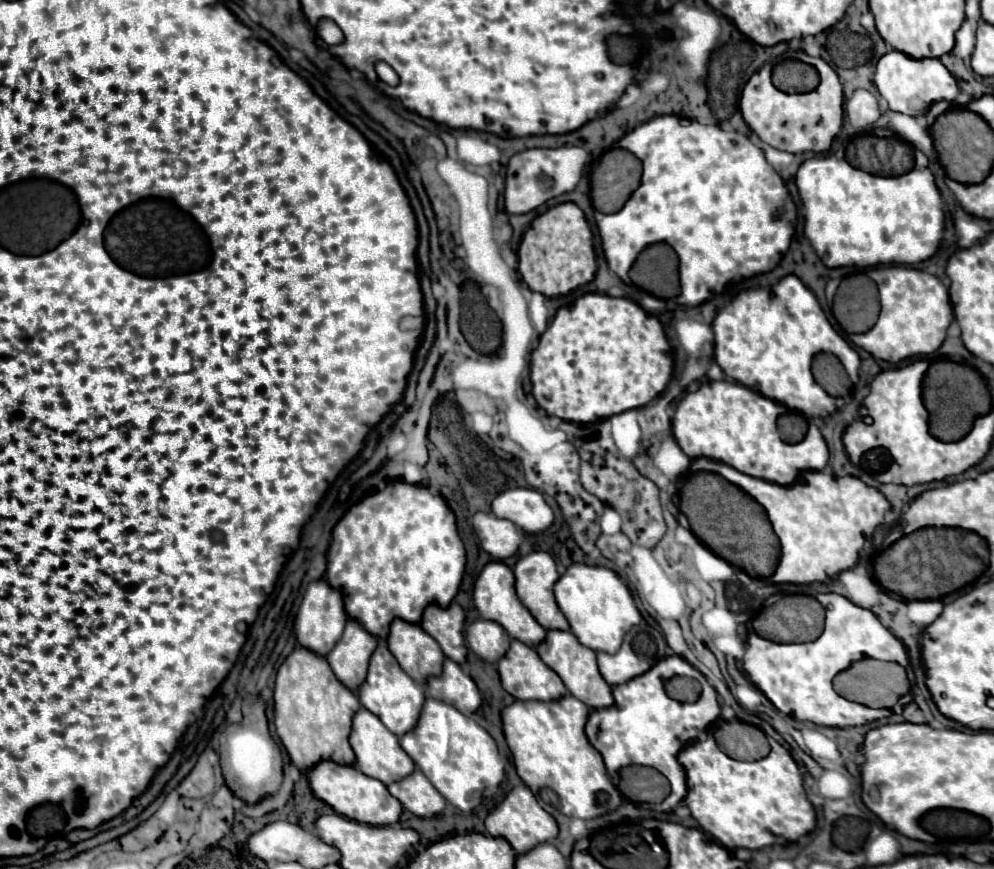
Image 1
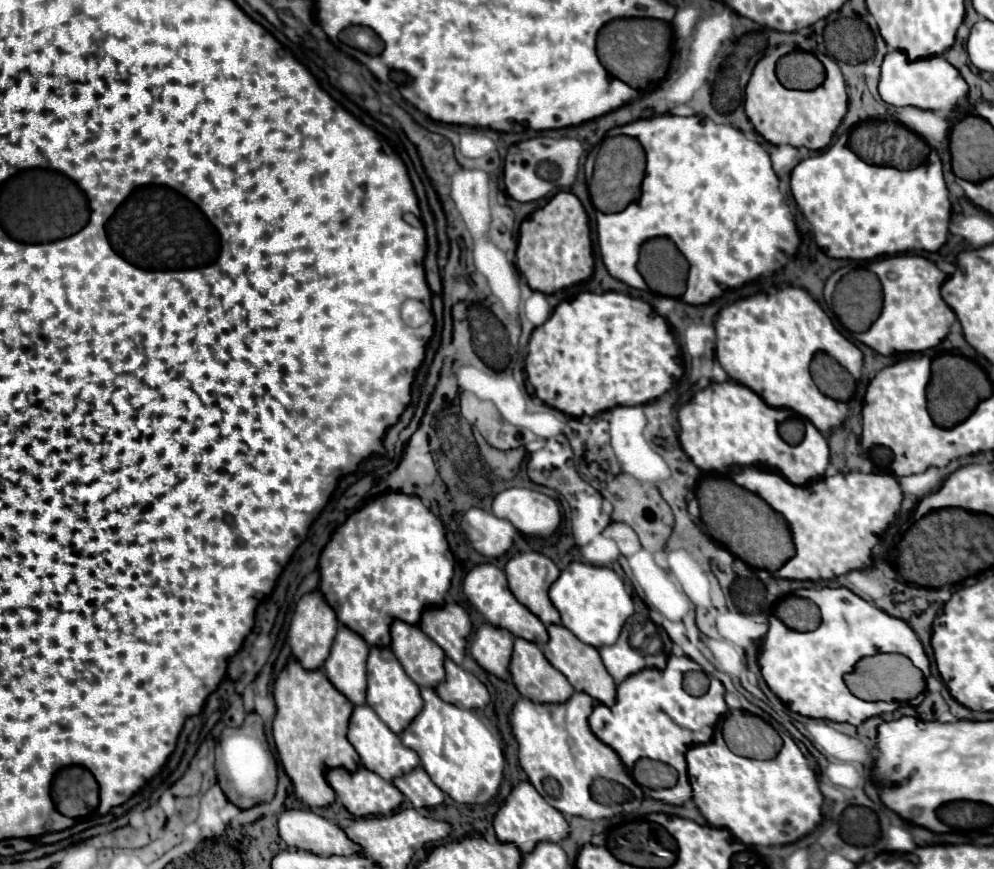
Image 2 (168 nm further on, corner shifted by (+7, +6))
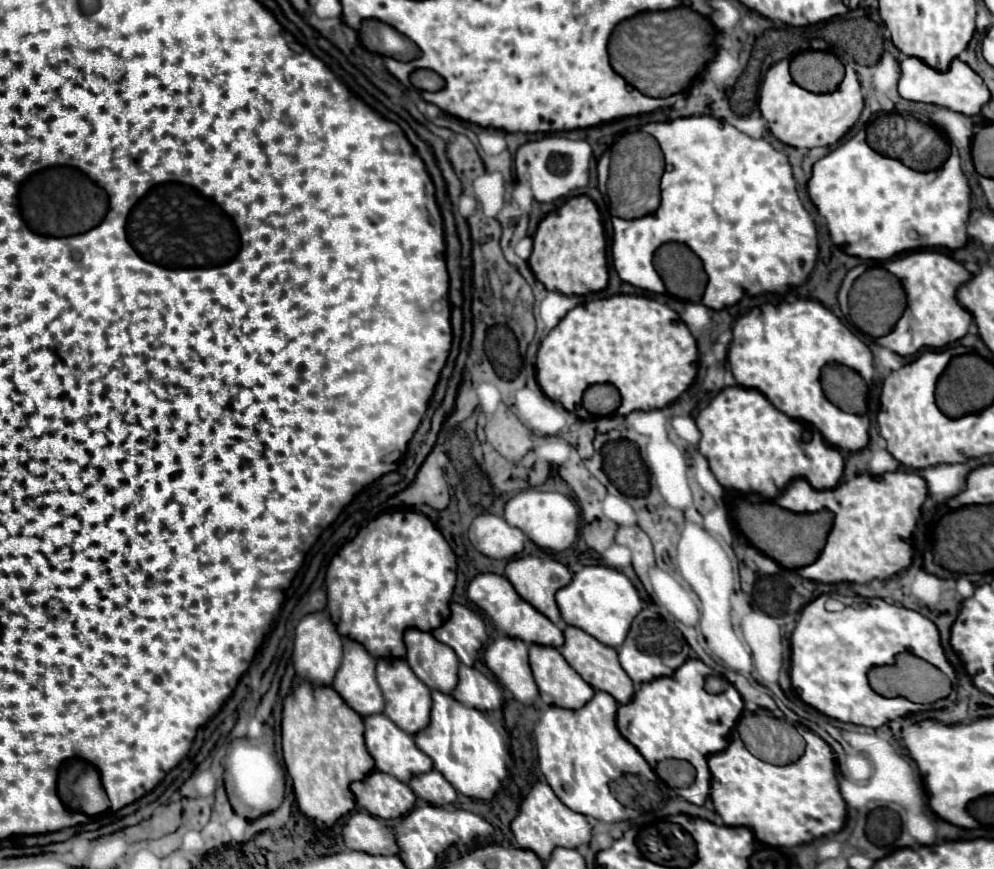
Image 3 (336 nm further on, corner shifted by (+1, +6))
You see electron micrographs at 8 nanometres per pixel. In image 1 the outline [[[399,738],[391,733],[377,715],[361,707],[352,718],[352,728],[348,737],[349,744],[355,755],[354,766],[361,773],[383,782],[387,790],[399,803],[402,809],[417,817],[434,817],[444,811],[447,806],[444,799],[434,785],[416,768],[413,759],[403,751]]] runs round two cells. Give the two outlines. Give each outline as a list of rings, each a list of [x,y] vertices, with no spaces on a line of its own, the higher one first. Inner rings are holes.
[[[362,706],[361,709],[354,713],[352,728],[348,737],[349,744],[351,744],[355,755],[355,768],[359,769],[367,777],[378,779],[386,786],[413,773],[416,768],[415,763],[403,751],[399,738],[381,723],[377,715],[373,715],[371,711],[367,711]]]
[[[418,768],[404,779],[388,785],[387,790],[401,803],[402,809],[417,817],[437,816],[447,806],[446,799]]]

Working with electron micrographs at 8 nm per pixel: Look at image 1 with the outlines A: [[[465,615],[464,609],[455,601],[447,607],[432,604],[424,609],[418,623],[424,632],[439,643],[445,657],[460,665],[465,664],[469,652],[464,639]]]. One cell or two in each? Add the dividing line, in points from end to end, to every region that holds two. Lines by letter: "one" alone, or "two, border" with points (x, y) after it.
A: one

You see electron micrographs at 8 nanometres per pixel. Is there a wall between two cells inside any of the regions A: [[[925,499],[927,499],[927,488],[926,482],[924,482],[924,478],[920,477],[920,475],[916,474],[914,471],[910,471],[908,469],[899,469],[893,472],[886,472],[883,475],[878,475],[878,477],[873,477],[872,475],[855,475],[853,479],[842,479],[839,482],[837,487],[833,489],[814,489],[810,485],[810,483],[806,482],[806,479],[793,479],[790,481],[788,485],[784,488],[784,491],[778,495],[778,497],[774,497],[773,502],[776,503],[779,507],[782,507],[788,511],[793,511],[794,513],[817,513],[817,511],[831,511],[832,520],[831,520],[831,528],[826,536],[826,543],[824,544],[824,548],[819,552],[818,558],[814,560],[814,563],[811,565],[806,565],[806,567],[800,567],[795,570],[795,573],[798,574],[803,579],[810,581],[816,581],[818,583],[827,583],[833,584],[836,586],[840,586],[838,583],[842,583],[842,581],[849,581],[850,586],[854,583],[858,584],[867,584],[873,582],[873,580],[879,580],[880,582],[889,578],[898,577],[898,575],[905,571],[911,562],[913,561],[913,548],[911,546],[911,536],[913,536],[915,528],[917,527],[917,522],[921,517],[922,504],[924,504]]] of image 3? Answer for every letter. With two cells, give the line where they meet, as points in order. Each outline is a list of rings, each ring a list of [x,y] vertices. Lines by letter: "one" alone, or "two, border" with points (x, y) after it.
A: one

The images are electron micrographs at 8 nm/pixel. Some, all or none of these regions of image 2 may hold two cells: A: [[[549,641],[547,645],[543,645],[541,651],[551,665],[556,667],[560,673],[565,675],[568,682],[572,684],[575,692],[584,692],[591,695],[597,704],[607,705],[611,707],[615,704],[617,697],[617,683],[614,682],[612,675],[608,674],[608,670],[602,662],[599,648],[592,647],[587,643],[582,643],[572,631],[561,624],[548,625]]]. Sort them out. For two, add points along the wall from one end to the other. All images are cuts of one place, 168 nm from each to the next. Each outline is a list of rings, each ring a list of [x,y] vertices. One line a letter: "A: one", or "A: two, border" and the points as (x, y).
A: one

